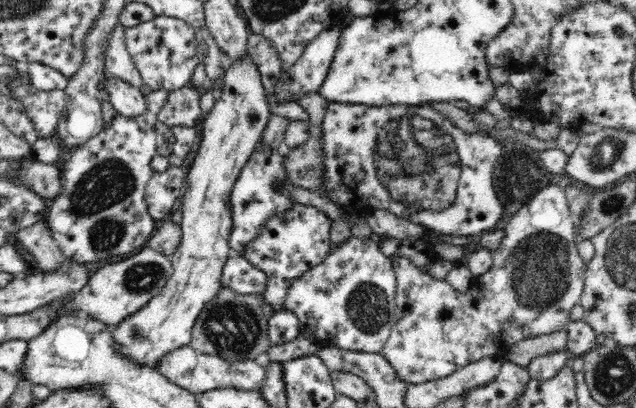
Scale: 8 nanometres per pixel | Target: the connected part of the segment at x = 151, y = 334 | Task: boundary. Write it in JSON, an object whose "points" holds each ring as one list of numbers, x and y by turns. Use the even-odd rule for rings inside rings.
{"points":[[248,53,239,62,234,62,226,67,223,79,224,93,215,102,214,108,209,115,206,115,206,119,202,123,202,143,200,143,200,148,185,181,186,191,182,194,181,206,182,241,176,251,168,257,173,272,156,297,153,297,139,312,133,313,113,328,115,348,128,359,155,369,156,363,160,361,160,357,164,353,178,349,182,345,189,345,196,318,222,288,222,270,226,260,232,254,230,241,234,229,229,199,235,182,258,148,264,129,272,117,267,103,269,90,262,85,260,72]]}

